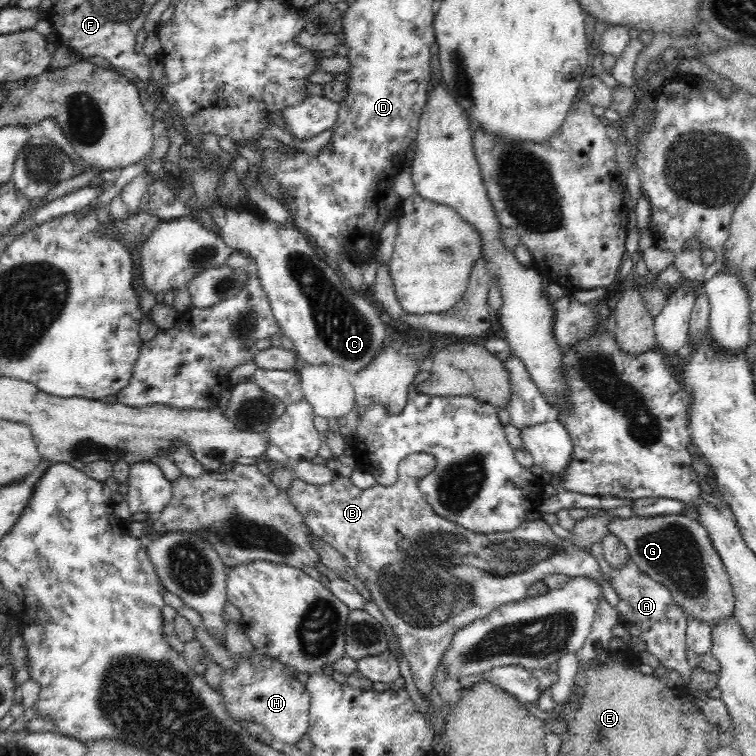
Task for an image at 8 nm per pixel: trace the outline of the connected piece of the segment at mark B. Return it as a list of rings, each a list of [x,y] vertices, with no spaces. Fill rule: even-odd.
[[[412,453],[398,463],[398,480],[392,488],[376,484],[368,490],[359,490],[350,479],[337,474],[338,480],[334,484],[319,487],[296,478],[288,492],[290,501],[312,534],[342,554],[352,573],[357,574],[371,592],[374,604],[379,606],[386,621],[392,626],[402,655],[408,661],[417,691],[425,700],[435,698],[434,674],[438,660],[450,644],[454,632],[485,618],[503,604],[524,599],[528,588],[542,581],[548,574],[563,574],[568,578],[595,578],[601,584],[603,598],[610,606],[617,608],[620,602],[616,590],[602,579],[596,558],[589,552],[579,550],[569,539],[560,540],[552,531],[552,519],[548,516],[540,516],[534,522],[524,521],[512,532],[498,534],[474,534],[460,524],[437,516],[420,493],[420,480],[424,480],[436,466],[437,460],[432,454]]]

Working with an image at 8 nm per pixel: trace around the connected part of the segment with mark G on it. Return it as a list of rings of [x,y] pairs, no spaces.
[[[680,515],[658,516],[658,518],[612,518],[608,522],[609,534],[616,536],[627,549],[629,561],[640,571],[652,578],[659,585],[670,591],[674,604],[687,617],[687,621],[696,620],[701,624],[708,624],[716,628],[718,624],[726,622],[733,617],[735,609],[735,596],[729,576],[724,570],[721,558],[714,549],[707,530],[692,518]]]

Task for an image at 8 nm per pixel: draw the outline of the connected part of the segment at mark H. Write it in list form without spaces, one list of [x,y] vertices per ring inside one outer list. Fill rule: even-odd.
[[[252,656],[252,660],[238,658],[236,670],[224,672],[222,680],[223,702],[227,712],[244,725],[244,720],[255,720],[270,733],[274,744],[296,746],[307,734],[309,724],[310,695],[306,687],[290,671],[272,657]]]

